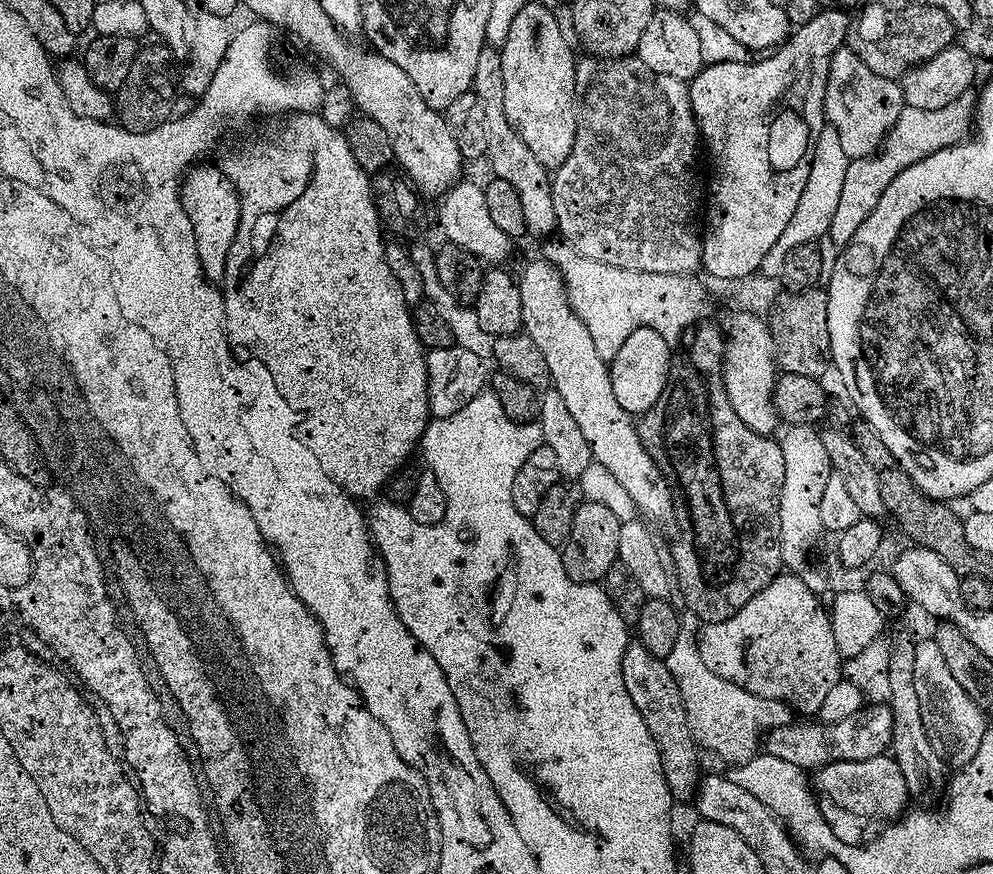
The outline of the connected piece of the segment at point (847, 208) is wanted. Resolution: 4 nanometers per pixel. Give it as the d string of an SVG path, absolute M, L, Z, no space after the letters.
M969 90L954 102L942 106L942 110L918 110L905 106L900 111L898 122L874 155L861 160L849 160L846 179L842 182L842 195L838 198L838 207L834 209L827 239L833 240L837 249L845 248L850 238L858 234L858 226L862 226L862 222L866 222L866 218L870 218L870 214L878 206L878 200L882 198L886 186L894 182L903 168L965 139L974 124L977 99L977 93Z

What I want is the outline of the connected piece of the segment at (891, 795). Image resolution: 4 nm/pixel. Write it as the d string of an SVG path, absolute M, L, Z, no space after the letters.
M890 754L866 758L865 761L830 762L815 769L814 776L816 776L814 792L818 797L820 812L828 808L828 804L833 804L838 812L841 812L843 808L848 808L846 812L856 812L856 816L864 816L864 820L868 820L868 816L880 816L880 824L884 824L897 819L907 809L908 804L906 802L908 795L910 795L910 789L904 780L900 766Z

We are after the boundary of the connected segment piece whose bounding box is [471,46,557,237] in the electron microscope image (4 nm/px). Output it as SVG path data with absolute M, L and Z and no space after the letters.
M486 46L482 54L478 54L478 67L474 69L471 91L478 98L478 102L482 102L482 111L486 113L486 142L488 143L486 164L492 167L491 175L497 180L505 180L510 182L510 186L514 186L514 191L518 193L518 198L522 202L529 237L548 236L551 232L555 233L557 227L552 182L542 162L534 158L530 146L522 142L515 126L508 121L508 115L504 109L506 82L502 82L502 58L495 47Z

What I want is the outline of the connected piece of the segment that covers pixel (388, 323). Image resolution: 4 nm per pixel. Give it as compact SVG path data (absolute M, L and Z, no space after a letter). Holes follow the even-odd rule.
M300 114L304 117L300 124L289 121L289 138L284 148L281 151L279 149L276 156L269 157L266 164L258 166L254 176L238 179L236 183L240 184L240 188L244 188L244 196L248 196L248 192L256 192L256 200L244 200L244 224L238 222L240 240L234 240L230 246L230 254L226 254L223 279L229 288L229 332L235 345L241 348L248 344L248 350L256 348L256 353L263 357L268 368L276 372L276 384L280 384L280 392L287 397L288 404L292 404L292 408L296 408L296 412L304 416L304 420L300 420L300 436L304 436L304 440L312 444L312 451L319 457L320 464L323 464L322 470L326 470L328 477L353 498L372 495L375 497L375 492L379 488L381 491L398 470L408 464L408 455L415 448L417 451L418 445L424 439L424 430L430 419L426 349L414 330L410 301L402 294L397 273L392 273L391 266L384 261L385 233L382 231L380 213L376 210L376 198L369 173L364 172L362 166L358 166L343 131L332 128L319 114ZM292 180L296 180L296 196L284 196L284 192L292 192Z

